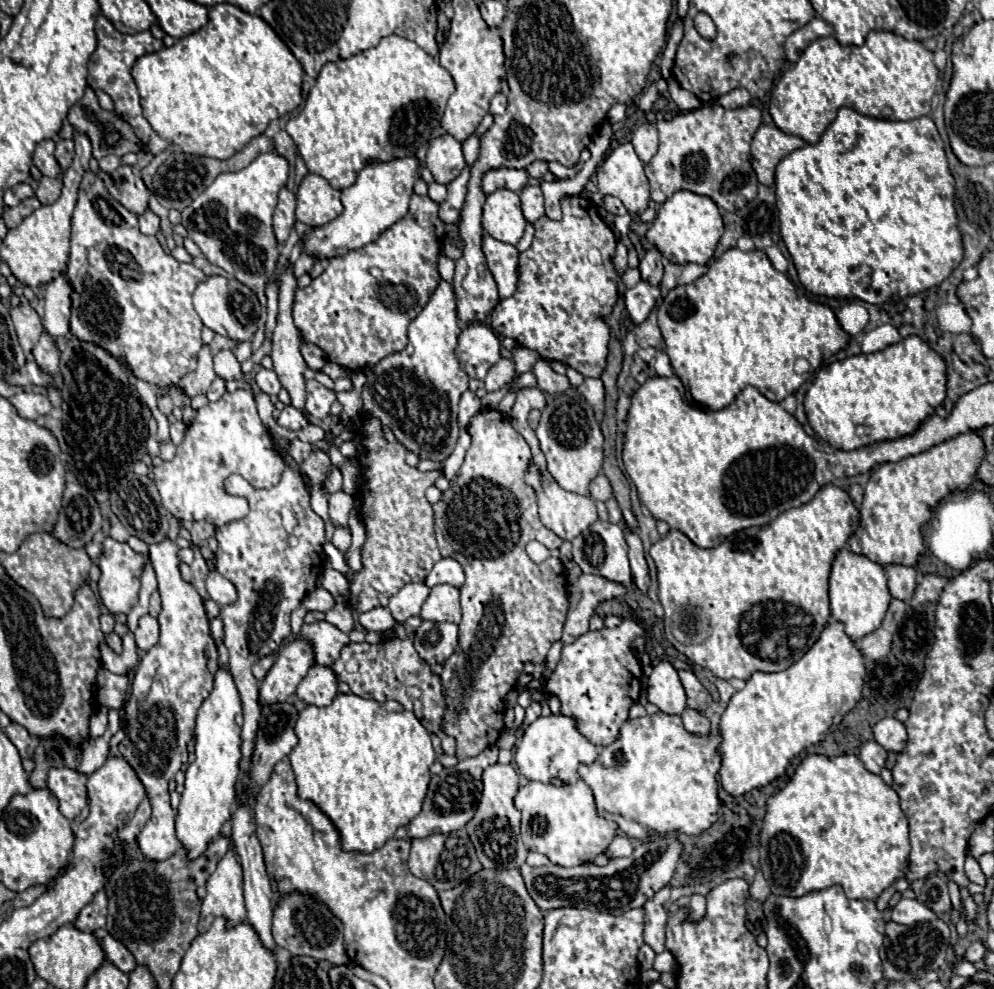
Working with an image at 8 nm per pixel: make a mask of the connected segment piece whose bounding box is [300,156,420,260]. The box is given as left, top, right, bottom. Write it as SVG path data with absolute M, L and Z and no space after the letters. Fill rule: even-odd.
M414 156L392 160L386 164L368 164L356 178L356 182L342 190L342 206L344 212L332 220L330 224L310 228L304 236L300 236L302 250L308 256L314 256L316 260L328 260L336 256L344 256L350 250L364 248L364 244L370 244L380 236L386 228L396 224L406 212L408 202L412 196L412 186L418 176L420 164Z

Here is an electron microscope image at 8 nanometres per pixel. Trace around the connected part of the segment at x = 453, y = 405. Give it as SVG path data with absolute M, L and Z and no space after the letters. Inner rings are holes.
M442 280L424 310L410 322L408 346L370 368L362 392L364 412L368 416L374 416L388 426L396 440L404 444L408 452L416 454L418 460L434 460L440 464L438 470L442 476L434 484L438 490L448 488L444 462L458 442L458 400L468 388L470 380L454 354L458 334L460 326L456 316L456 298L452 286Z

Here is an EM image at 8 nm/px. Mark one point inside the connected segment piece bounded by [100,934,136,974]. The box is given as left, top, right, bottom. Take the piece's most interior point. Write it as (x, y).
(115, 952)

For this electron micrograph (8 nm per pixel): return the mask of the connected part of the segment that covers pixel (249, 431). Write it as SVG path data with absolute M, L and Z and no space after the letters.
M238 388L232 394L224 394L218 402L210 402L204 408L196 412L196 418L186 430L184 442L176 450L176 458L170 462L164 462L160 466L154 466L154 480L158 486L158 492L162 496L162 504L180 520L208 520L216 528L224 526L226 522L232 520L242 520L249 512L249 505L244 503L244 498L235 498L224 494L224 480L230 474L240 474L244 476L254 488L272 488L280 482L280 476L284 472L286 464L280 458L280 454L274 450L272 436L268 428L262 424L256 412L256 400L252 390Z

